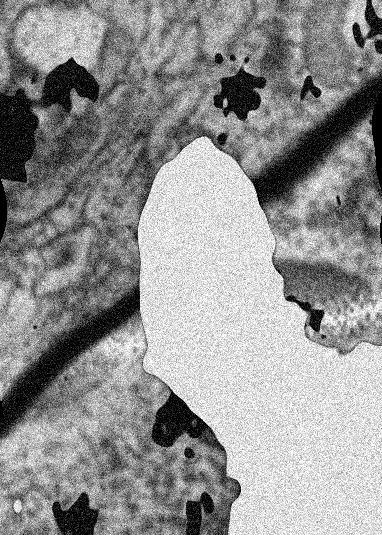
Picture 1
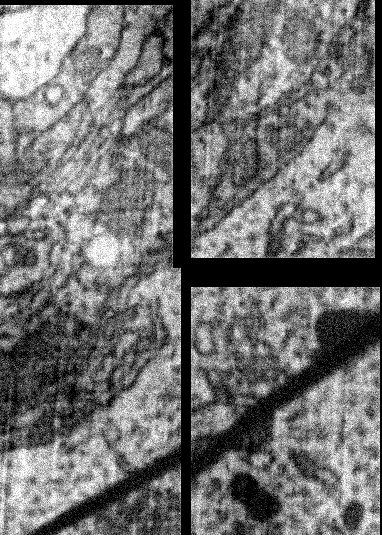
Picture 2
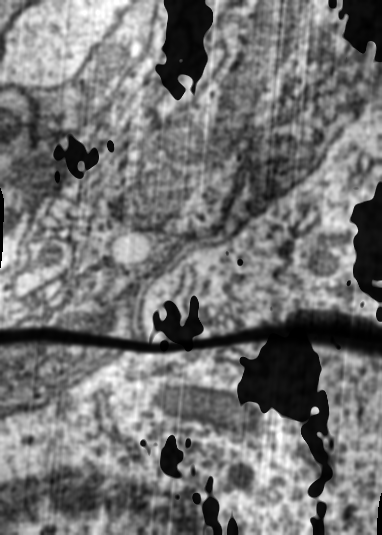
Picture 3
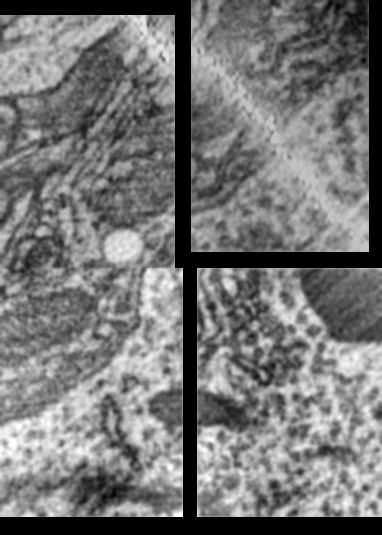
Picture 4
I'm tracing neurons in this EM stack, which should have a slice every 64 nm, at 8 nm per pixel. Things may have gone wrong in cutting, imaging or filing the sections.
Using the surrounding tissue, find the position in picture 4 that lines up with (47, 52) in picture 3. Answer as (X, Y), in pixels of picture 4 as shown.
(39, 61)

